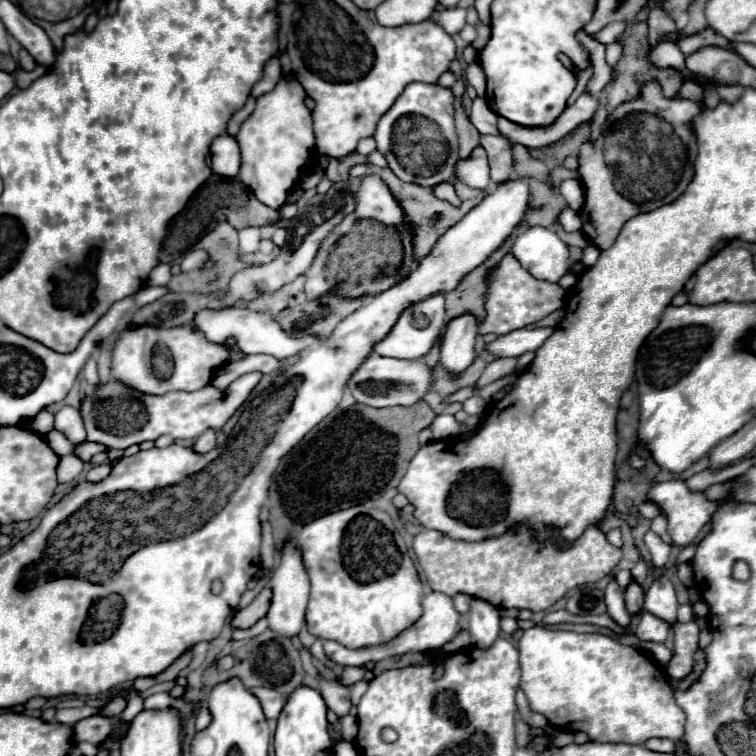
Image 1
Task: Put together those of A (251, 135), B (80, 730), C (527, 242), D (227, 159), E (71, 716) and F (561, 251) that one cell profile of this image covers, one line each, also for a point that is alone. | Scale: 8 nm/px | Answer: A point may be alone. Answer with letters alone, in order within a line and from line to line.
A
B
C F
D
E

